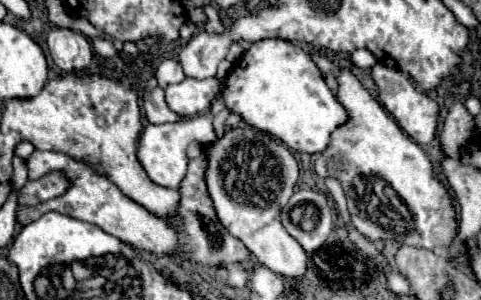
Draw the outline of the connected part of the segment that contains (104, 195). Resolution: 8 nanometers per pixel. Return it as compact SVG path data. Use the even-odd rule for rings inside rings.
M206 148L202 150L202 154L194 160L190 160L188 164L188 174L180 184L180 208L178 214L184 220L184 228L182 232L178 232L174 226L166 224L162 218L152 216L146 208L142 208L140 204L136 204L134 200L126 198L120 188L116 184L112 184L106 176L96 174L90 166L86 166L84 162L78 162L62 152L42 152L42 150L34 150L32 156L26 160L28 164L28 180L38 180L48 172L64 172L64 176L68 178L70 186L66 188L66 192L62 196L56 196L52 200L40 202L36 206L22 206L18 204L16 208L16 220L24 226L30 224L32 220L36 220L38 216L42 216L44 212L56 210L60 214L72 216L76 220L84 220L90 224L100 226L104 232L120 238L126 244L132 244L136 248L154 252L154 254L170 254L170 252L184 252L188 258L192 258L194 262L200 262L202 266L226 266L226 264L240 264L244 260L248 260L248 250L246 246L236 240L218 220L214 206L212 206L212 198L208 196L206 190L206 180L204 180L204 172L208 168L208 156L206 156Z

